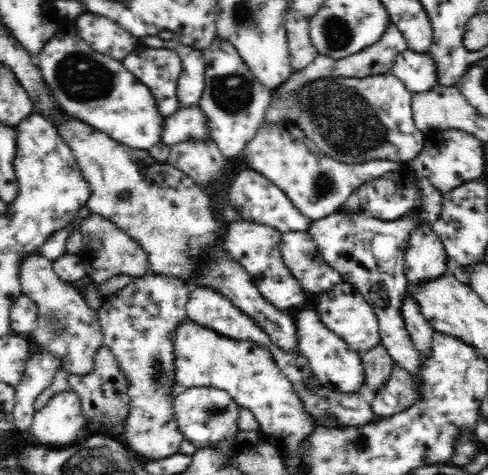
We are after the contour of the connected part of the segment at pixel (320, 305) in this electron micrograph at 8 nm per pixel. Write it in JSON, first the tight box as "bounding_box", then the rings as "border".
{"bounding_box":[315,282,381,354],"border":[[[345,282],[334,286],[329,291],[318,293],[315,306],[316,311],[320,314],[322,323],[344,342],[347,342],[350,349],[362,354],[376,349],[376,346],[381,344],[379,321],[376,313],[374,313],[374,308],[368,304],[364,296],[360,295],[358,290]]]}

